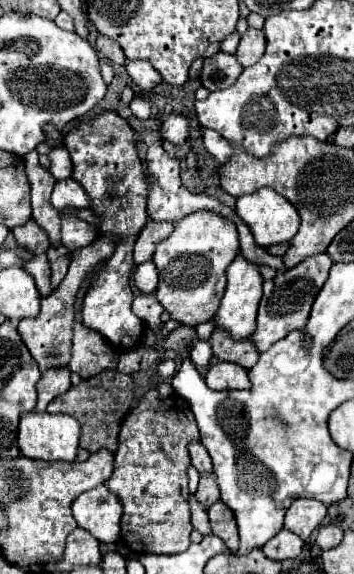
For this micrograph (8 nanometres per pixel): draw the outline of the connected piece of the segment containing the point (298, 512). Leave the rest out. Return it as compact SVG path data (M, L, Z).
M296 499L286 511L284 527L296 533L300 539L308 539L310 533L324 521L326 505L314 499Z

